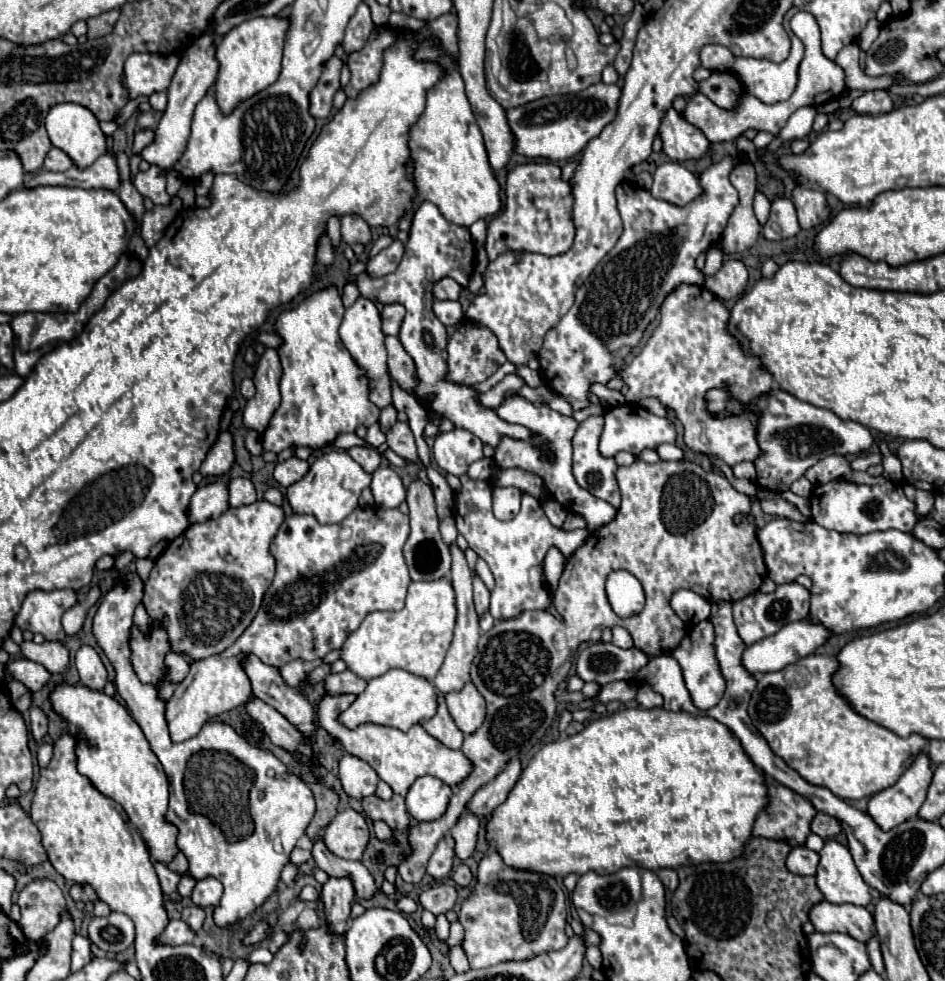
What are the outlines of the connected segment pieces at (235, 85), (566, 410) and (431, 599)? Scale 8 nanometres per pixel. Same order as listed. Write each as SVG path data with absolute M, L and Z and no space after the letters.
M282 15L276 17L256 17L244 21L242 25L234 27L218 45L216 45L216 61L218 61L218 75L212 85L216 103L224 115L234 111L240 101L250 99L258 91L272 85L280 75L282 63L282 47L284 47L284 33L288 29L288 19Z
M554 397L554 399L548 401L546 405L548 405L550 409L554 409L554 411L558 411L560 415L572 415L572 407L570 407L568 401L562 399L562 397Z
M446 579L410 583L402 611L372 611L340 647L340 659L362 679L374 679L388 669L400 667L412 675L432 681L440 671L452 641L456 623L454 589Z

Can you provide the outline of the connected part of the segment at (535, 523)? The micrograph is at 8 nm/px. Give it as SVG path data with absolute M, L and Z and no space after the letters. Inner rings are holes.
M468 475L460 477L460 491L454 495L454 521L458 533L464 535L468 547L482 557L494 579L496 587L490 597L490 615L496 621L518 617L528 609L546 611L552 605L552 597L544 583L544 557L550 547L560 549L560 553L568 559L590 535L588 529L565 531L554 527L544 515L542 503L530 495L522 495L522 509L510 521L502 523L492 513L492 483L490 481L474 481Z

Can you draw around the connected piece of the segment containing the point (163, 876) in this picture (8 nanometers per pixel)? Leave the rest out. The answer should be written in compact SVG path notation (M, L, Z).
M154 863L154 869L156 869L156 875L158 875L158 879L160 879L160 887L162 887L162 891L164 891L164 897L170 899L172 903L180 903L182 897L180 897L180 893L176 891L176 889L178 889L180 875L174 873L174 871L170 871L164 863Z

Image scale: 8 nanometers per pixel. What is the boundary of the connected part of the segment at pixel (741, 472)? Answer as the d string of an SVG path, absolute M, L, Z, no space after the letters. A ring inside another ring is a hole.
M744 461L744 463L734 465L732 471L734 471L736 477L744 477L748 481L754 481L756 479L756 469L754 469L754 463L750 463L750 461Z

